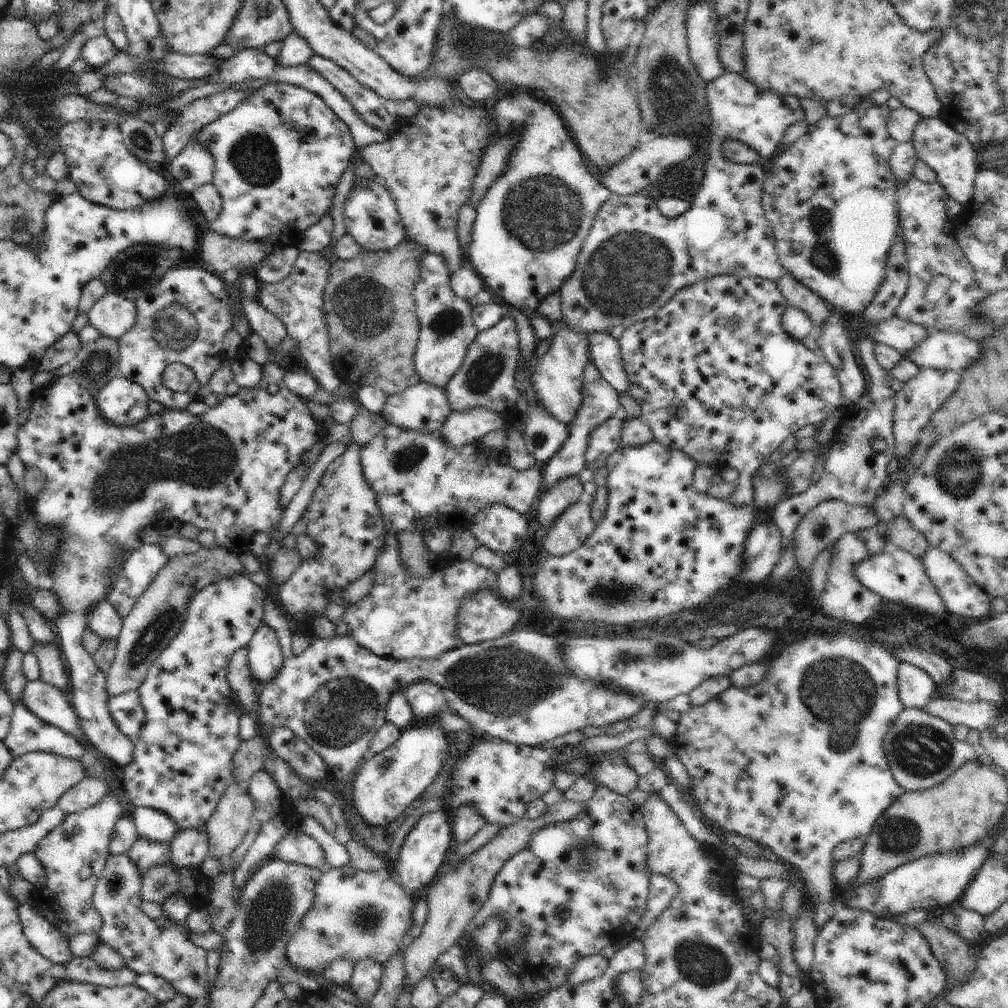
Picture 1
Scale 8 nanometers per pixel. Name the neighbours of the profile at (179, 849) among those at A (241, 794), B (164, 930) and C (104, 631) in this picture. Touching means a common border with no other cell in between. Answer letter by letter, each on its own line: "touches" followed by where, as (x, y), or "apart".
A: touches (208, 840)
B: apart
C: apart

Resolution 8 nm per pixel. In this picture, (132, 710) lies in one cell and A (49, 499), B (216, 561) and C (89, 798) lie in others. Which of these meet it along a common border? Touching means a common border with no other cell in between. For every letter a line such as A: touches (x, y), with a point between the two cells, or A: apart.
A: touches (116, 723)
B: touches (123, 693)
C: apart

